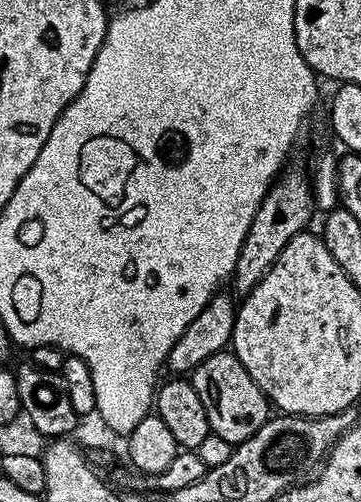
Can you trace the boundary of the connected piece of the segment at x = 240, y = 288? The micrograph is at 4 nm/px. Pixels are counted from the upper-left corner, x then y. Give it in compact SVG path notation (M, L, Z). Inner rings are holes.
M290 167L282 171L274 181L263 202L256 211L255 218L245 235L244 244L240 248L240 257L236 260L236 270L231 278L234 293L241 298L249 296L251 290L258 285L267 274L267 270L278 260L282 248L298 233L306 231L315 209L315 190L309 175L299 168Z

